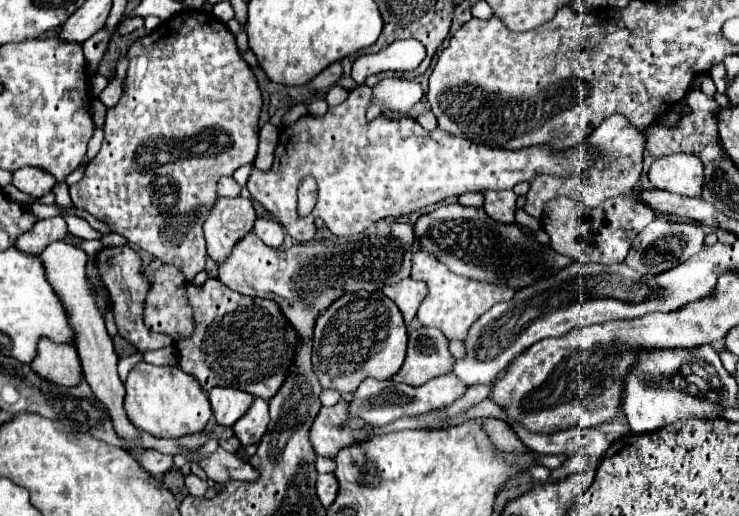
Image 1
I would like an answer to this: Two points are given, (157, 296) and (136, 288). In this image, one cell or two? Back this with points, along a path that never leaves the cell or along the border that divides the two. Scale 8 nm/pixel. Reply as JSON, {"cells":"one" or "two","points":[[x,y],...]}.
{"cells":"two","points":[[150,281],[143,314],[145,326],[153,332],[162,332],[173,337],[174,341]]}

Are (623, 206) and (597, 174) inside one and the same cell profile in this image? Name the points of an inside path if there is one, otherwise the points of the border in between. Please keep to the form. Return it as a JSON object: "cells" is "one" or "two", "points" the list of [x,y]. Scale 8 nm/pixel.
{"cells":"two","points":[[540,219],[547,204],[561,196],[568,196],[575,202],[589,208],[598,208],[603,202],[611,198],[628,195]]}

